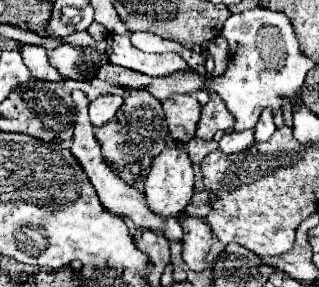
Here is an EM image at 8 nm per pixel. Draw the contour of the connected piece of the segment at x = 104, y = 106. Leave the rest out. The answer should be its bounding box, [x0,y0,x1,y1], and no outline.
[88,95,122,127]

